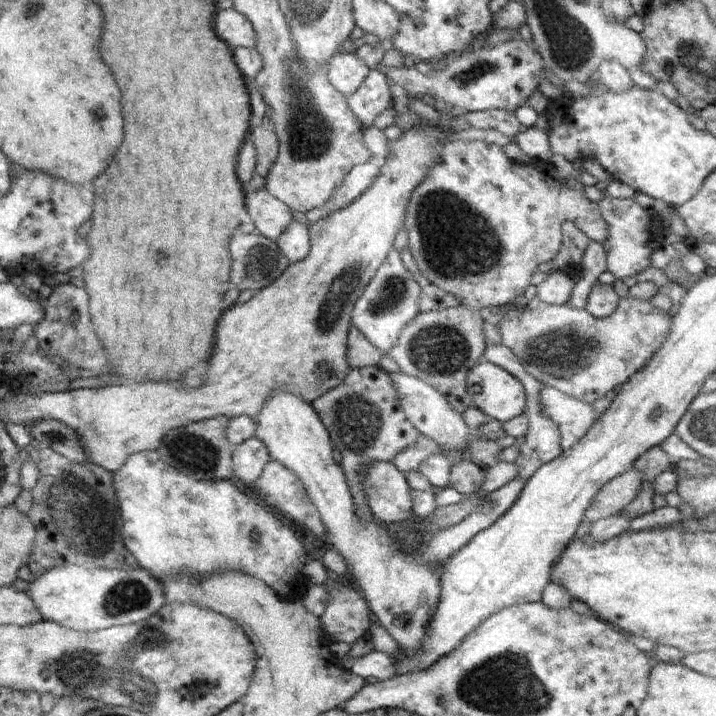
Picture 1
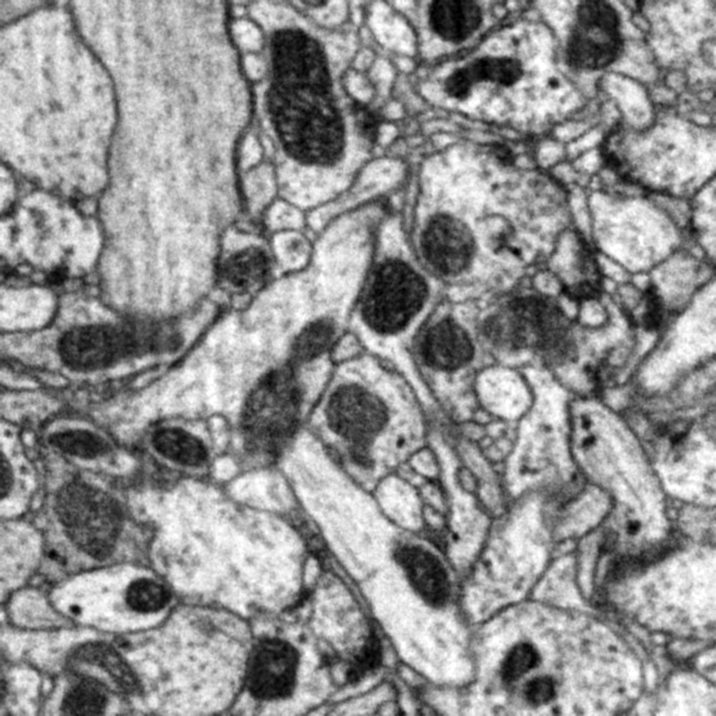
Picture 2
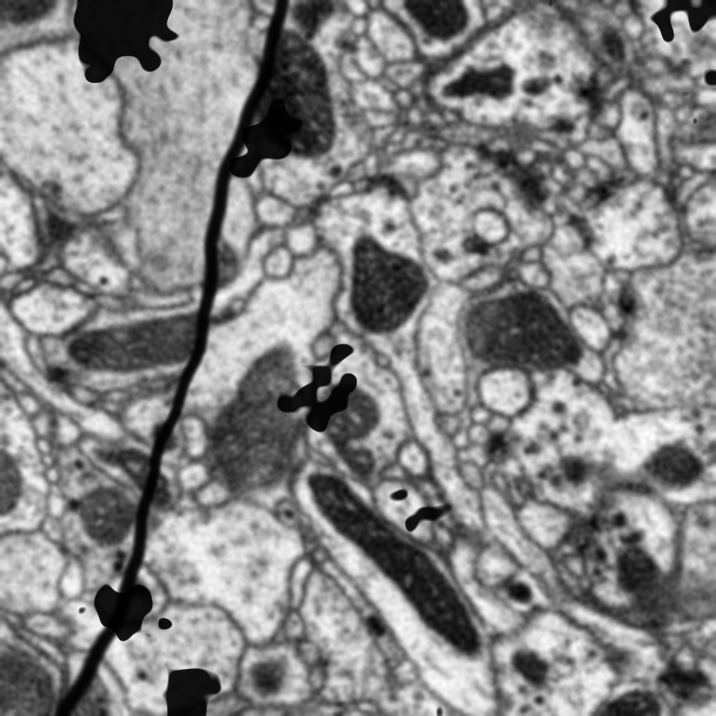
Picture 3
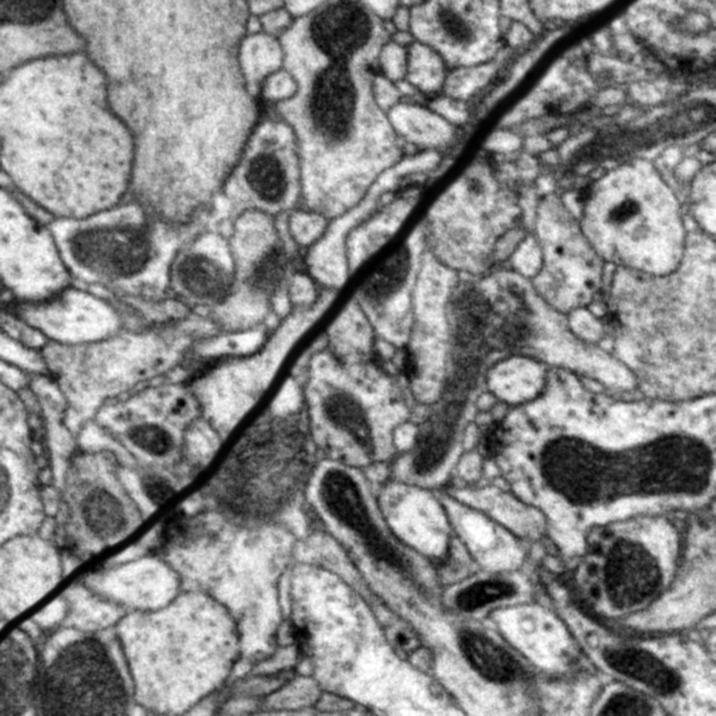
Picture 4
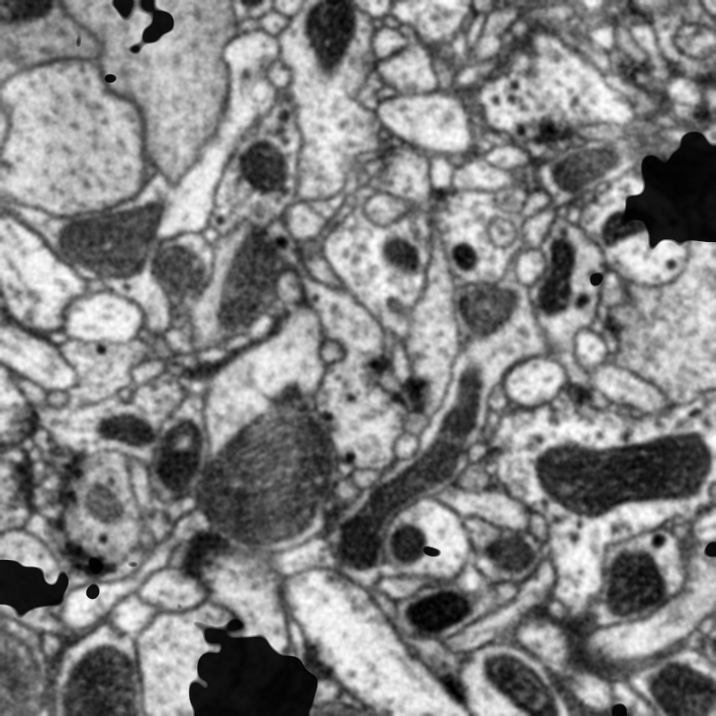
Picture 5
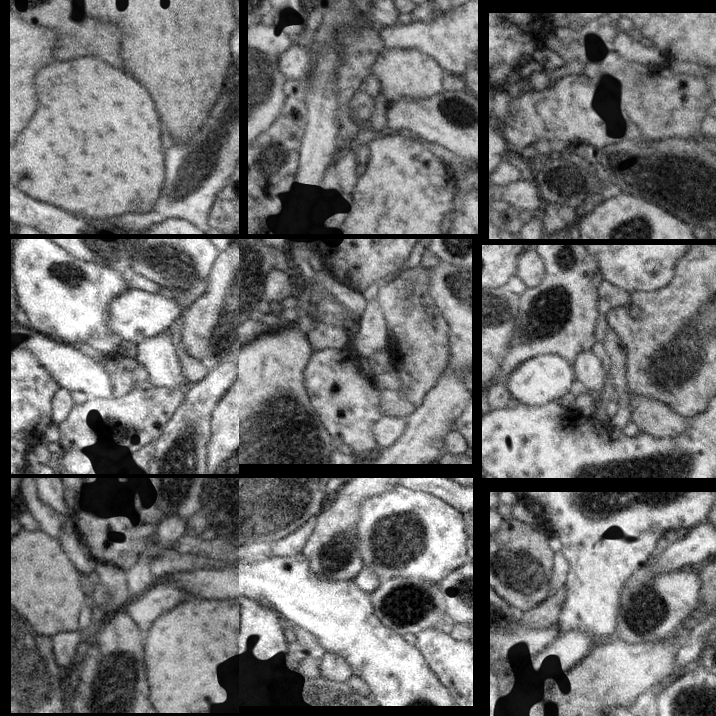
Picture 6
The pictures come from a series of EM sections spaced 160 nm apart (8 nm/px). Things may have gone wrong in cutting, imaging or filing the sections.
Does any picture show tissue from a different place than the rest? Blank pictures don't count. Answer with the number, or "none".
none

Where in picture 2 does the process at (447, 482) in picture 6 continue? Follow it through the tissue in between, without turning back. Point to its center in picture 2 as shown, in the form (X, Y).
(587, 512)

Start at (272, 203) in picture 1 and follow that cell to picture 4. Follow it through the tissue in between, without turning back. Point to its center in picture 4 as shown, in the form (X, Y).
(306, 227)

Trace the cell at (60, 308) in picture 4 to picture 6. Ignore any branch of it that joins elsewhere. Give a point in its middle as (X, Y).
(135, 316)

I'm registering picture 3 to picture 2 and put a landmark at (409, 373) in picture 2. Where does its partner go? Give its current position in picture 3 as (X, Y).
(400, 370)

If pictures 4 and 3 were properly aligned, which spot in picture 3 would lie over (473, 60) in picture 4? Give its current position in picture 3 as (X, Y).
(448, 44)

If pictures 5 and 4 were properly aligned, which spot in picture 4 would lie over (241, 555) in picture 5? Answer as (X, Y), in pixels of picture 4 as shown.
(229, 543)

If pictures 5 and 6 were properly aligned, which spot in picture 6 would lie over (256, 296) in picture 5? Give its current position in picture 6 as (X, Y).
(250, 282)

